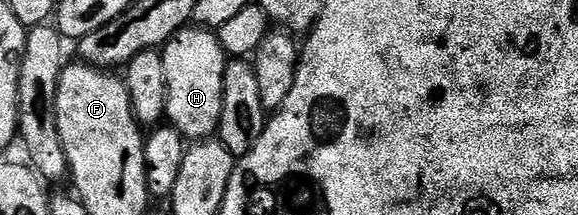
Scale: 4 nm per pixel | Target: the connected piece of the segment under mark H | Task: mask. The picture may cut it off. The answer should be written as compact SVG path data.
M206 27L179 30L162 46L167 76L166 120L184 139L207 139L219 128L223 106L223 76L229 60L218 36Z

